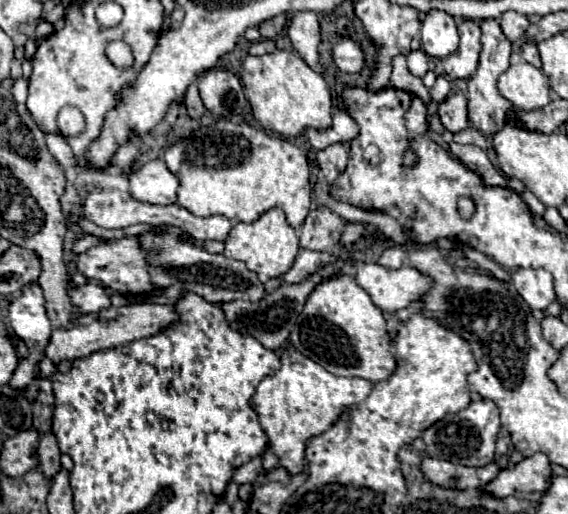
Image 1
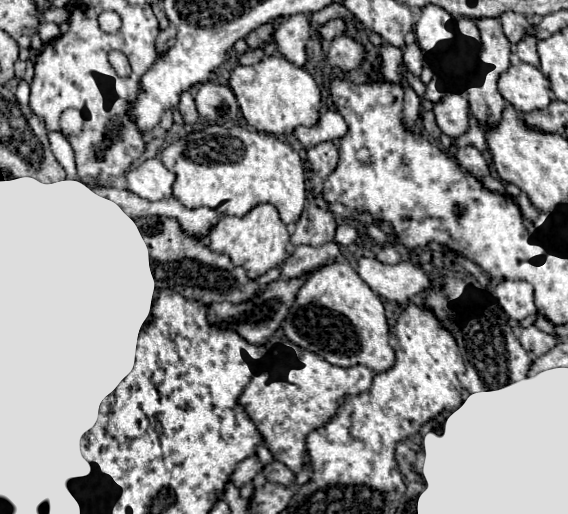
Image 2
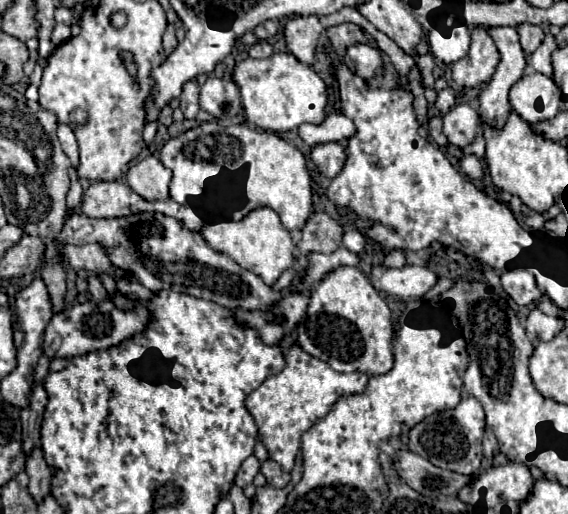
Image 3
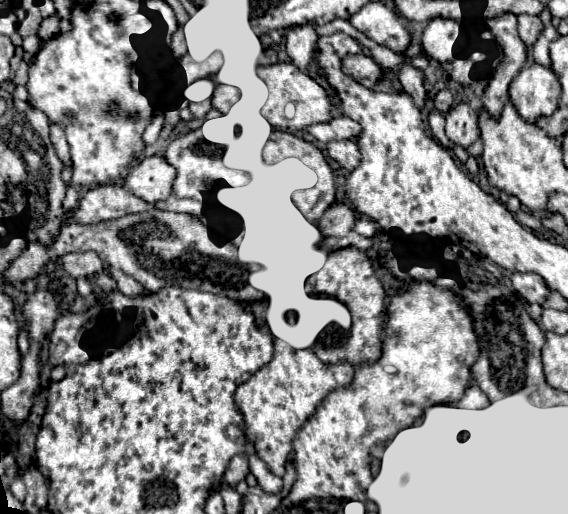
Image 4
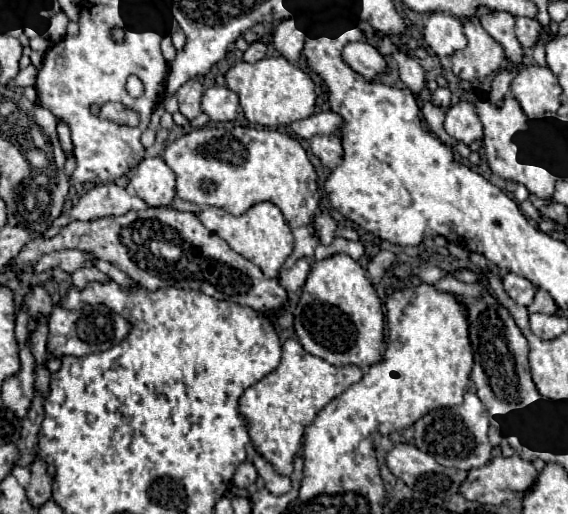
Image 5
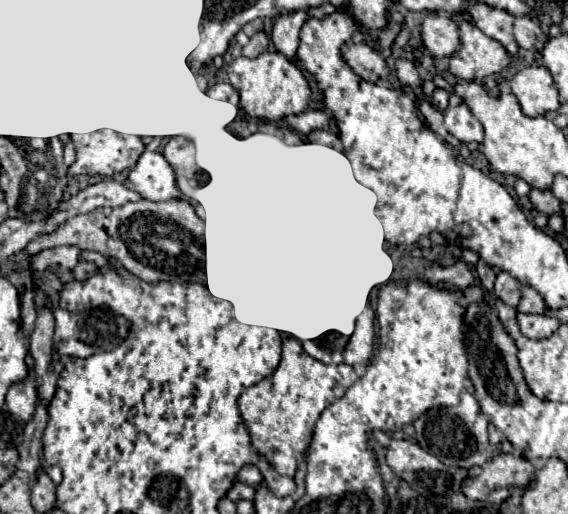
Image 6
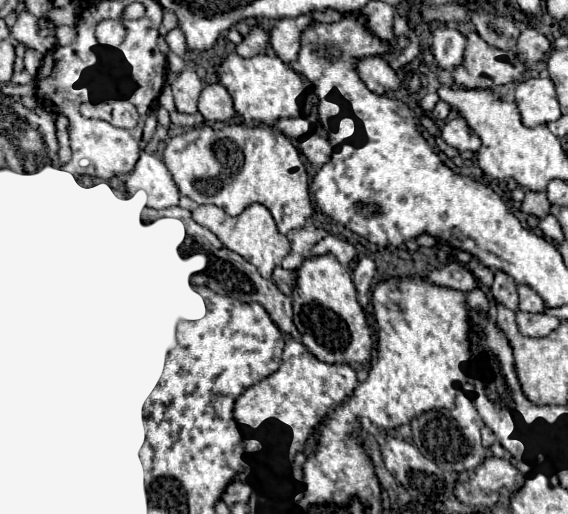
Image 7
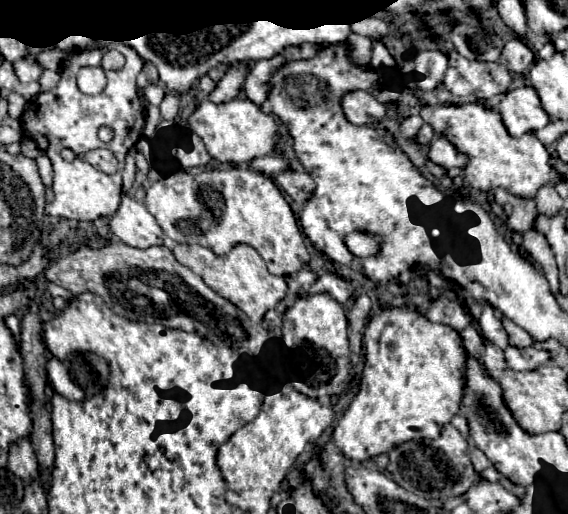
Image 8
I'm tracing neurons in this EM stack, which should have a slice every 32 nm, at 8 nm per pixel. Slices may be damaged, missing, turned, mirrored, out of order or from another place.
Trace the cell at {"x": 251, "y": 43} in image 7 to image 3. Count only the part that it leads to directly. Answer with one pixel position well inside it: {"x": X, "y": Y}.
{"x": 262, "y": 50}

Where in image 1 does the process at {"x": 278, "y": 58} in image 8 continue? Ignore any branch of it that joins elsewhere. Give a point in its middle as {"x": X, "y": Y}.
{"x": 304, "y": 30}

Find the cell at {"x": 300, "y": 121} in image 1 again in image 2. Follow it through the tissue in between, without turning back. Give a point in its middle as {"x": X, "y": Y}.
{"x": 275, "y": 98}

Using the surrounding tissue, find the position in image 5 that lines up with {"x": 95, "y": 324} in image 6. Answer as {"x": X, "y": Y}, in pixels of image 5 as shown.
{"x": 91, "y": 323}

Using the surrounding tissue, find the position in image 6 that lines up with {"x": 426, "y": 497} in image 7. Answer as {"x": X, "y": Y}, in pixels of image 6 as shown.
{"x": 429, "y": 493}

